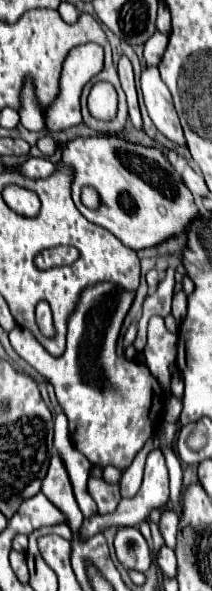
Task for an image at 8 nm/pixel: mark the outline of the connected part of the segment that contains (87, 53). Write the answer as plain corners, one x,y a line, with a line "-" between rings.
82,44
70,50
60,78
60,94
54,100
54,106
46,110
48,130
60,132
82,122
80,92
82,86
102,70
102,56
104,52
98,44

